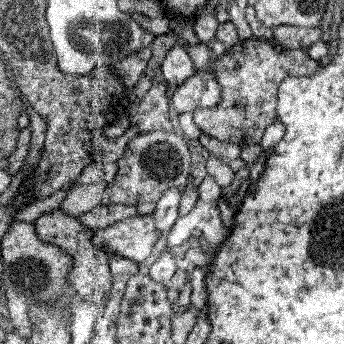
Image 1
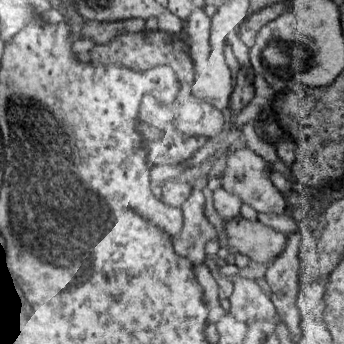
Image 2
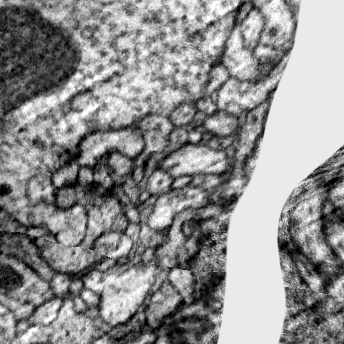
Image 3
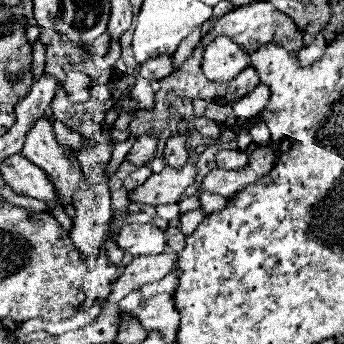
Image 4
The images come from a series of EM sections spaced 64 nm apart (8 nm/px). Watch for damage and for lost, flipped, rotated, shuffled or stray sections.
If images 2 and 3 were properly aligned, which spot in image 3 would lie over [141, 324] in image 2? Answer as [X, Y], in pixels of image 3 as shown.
[145, 34]

